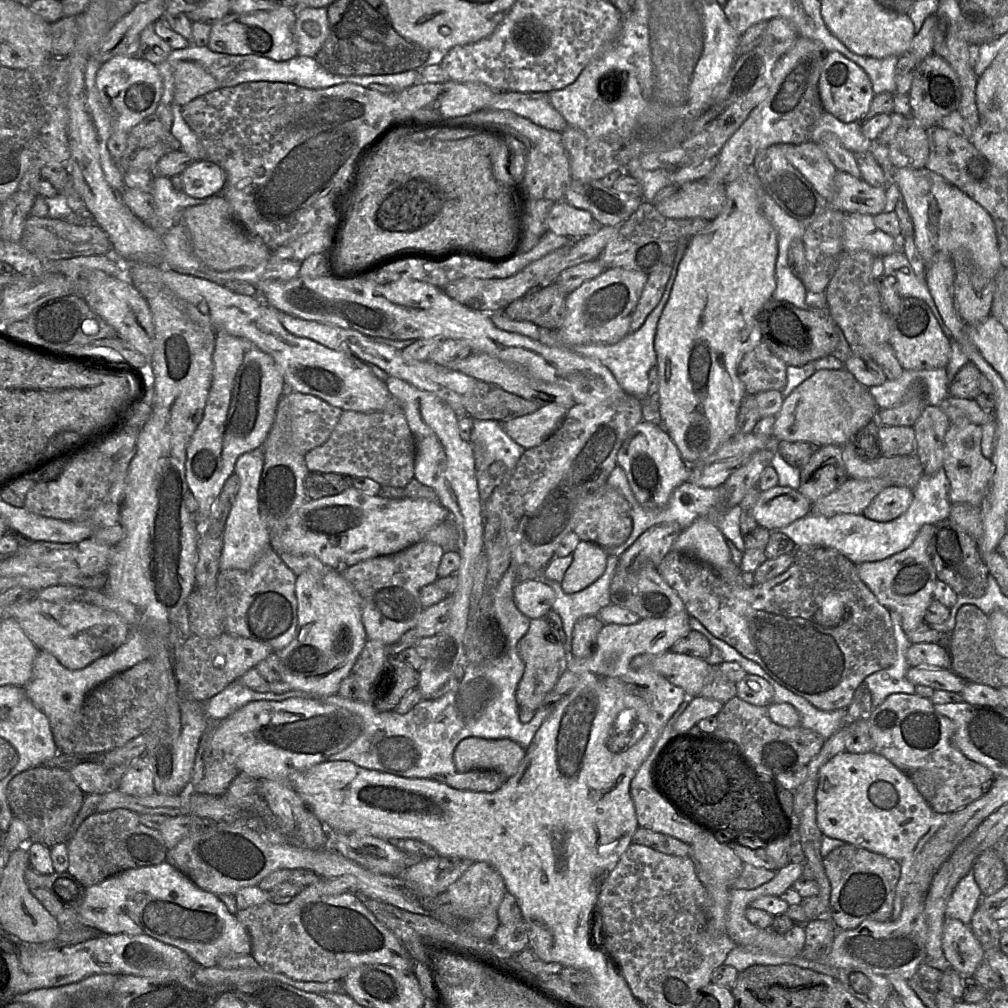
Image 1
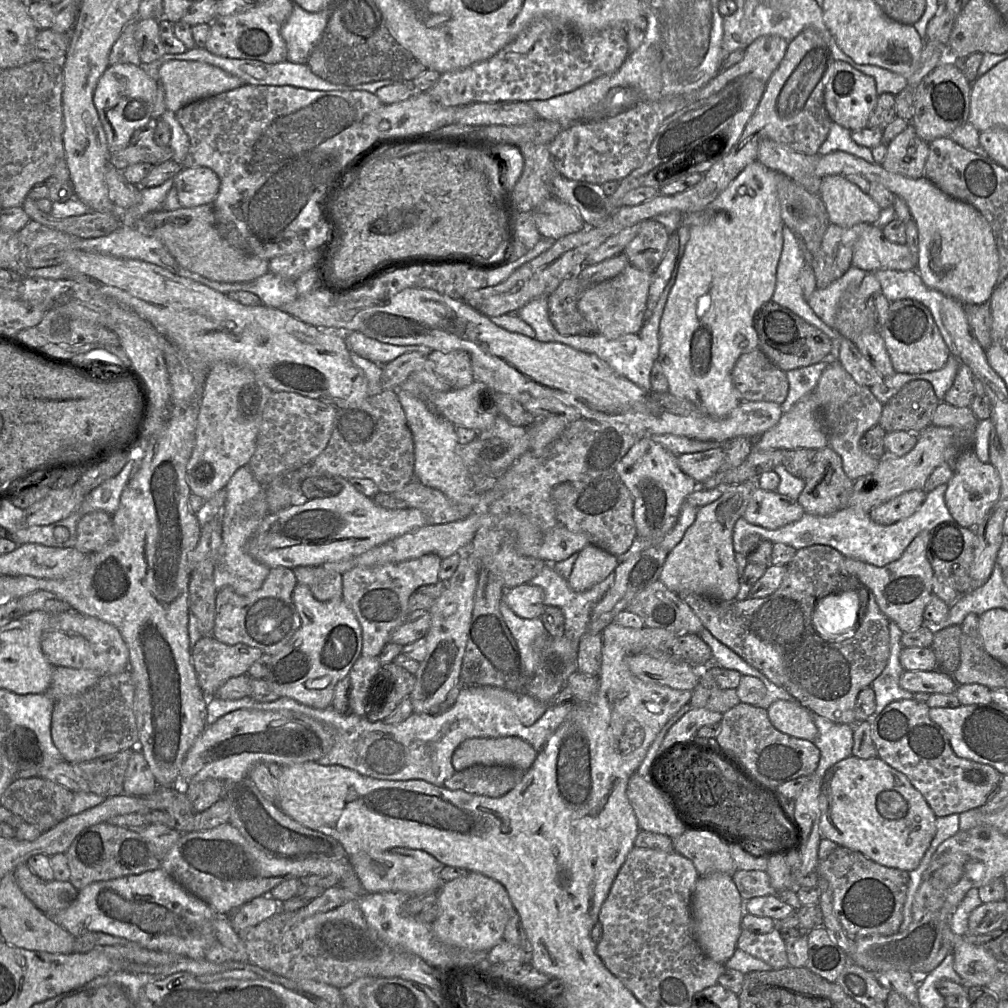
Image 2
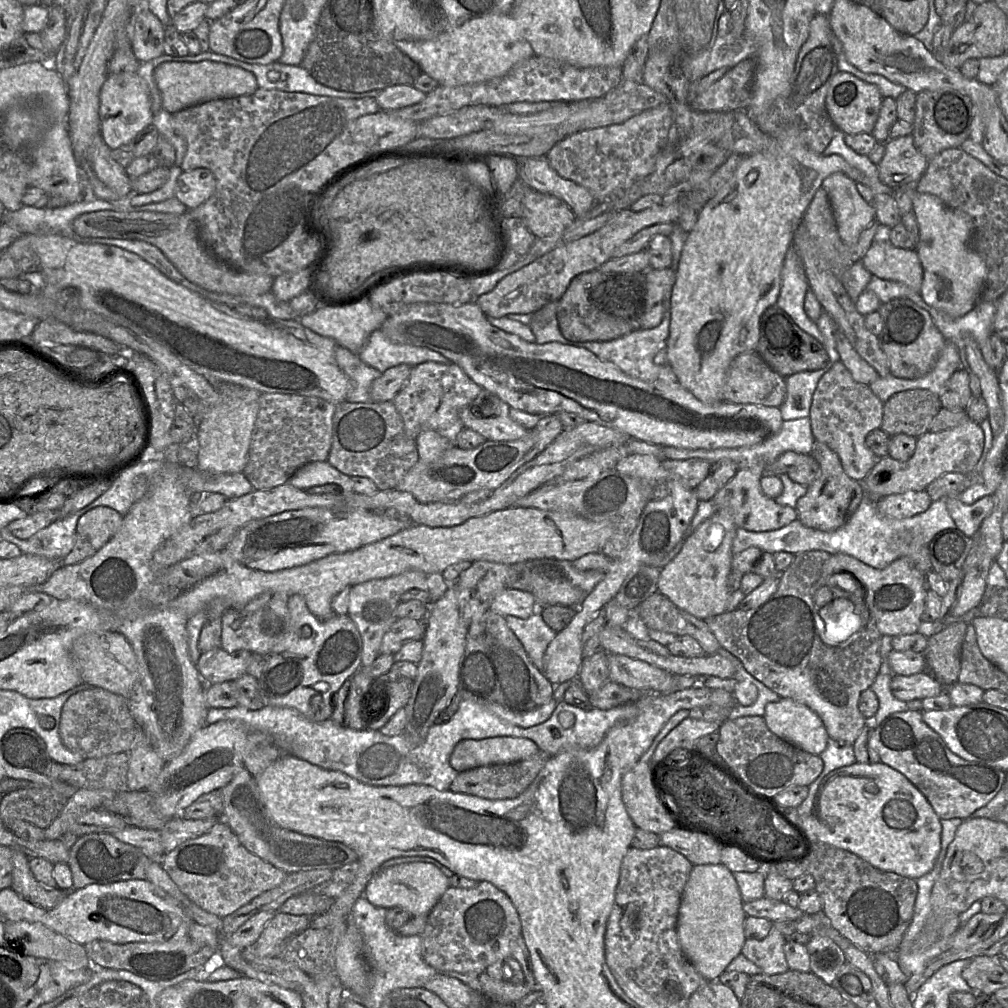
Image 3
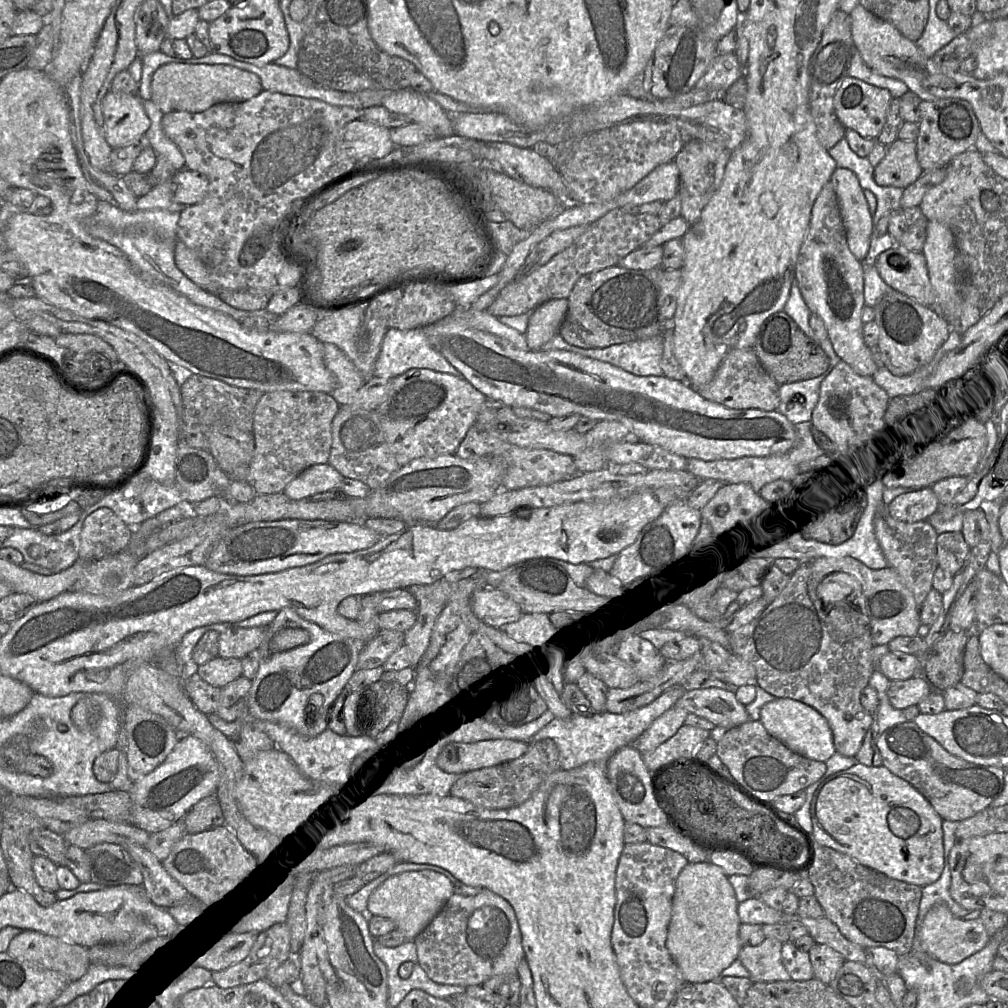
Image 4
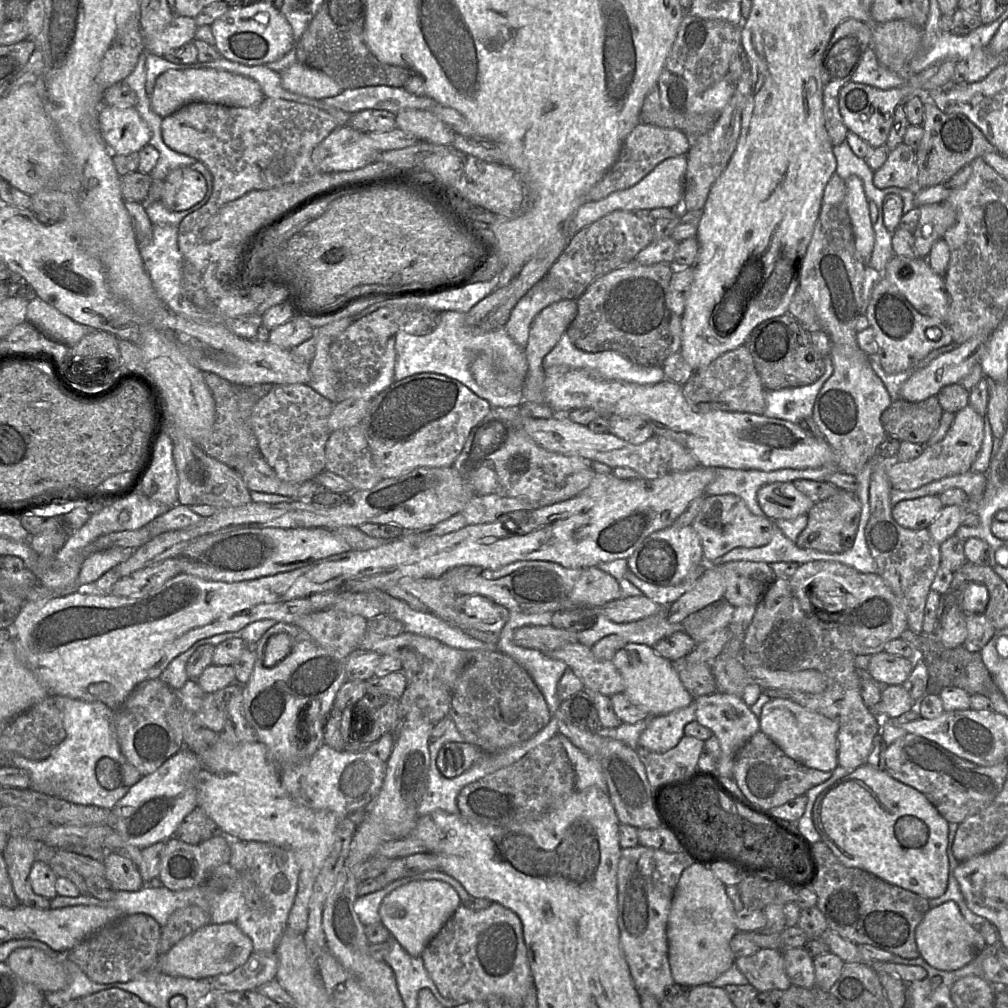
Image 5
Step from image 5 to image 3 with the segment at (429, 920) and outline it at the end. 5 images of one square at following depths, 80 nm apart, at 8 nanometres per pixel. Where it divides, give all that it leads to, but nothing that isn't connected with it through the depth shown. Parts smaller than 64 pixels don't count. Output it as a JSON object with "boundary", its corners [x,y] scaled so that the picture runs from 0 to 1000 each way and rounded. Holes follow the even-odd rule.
{"boundary":[[[405,855],[370,865],[360,888],[373,900],[398,900],[410,910],[414,910],[426,908],[446,879],[444,870],[433,859],[421,855]]]}

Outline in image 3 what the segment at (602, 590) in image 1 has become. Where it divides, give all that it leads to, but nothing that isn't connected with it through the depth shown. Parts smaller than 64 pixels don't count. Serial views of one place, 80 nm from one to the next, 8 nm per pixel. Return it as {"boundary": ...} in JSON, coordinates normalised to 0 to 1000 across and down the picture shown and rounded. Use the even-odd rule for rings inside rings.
{"boundary":[[[530,555],[508,562],[513,565],[513,575],[506,583],[527,588],[536,604],[557,600],[572,606],[591,582],[589,580],[584,586],[571,583],[558,562],[549,555]]]}

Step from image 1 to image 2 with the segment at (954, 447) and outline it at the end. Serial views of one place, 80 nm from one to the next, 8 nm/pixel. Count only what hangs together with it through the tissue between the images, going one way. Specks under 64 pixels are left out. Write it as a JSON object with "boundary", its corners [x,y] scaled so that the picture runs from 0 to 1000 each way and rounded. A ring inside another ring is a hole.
{"boundary":[[[965,443],[957,445],[948,455],[945,472],[938,488],[938,499],[950,521],[965,525],[977,514],[991,494],[992,475],[982,458],[973,458]]]}

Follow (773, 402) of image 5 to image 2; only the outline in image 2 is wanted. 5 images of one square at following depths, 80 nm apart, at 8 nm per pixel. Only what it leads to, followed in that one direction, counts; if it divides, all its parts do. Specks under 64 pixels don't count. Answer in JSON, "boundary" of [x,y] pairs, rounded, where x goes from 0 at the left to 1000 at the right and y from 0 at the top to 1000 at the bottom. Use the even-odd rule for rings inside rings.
{"boundary":[[[817,356],[810,361],[780,369],[783,387],[779,398],[775,401],[777,410],[782,409],[798,393],[808,390],[816,369],[832,358],[828,358],[823,362],[822,359],[823,357]]]}

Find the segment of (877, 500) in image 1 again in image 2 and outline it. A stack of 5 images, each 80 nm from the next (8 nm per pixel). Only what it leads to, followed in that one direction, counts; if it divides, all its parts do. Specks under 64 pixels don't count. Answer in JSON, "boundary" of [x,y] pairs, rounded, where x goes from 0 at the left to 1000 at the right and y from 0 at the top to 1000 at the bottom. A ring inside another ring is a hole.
{"boundary":[[[916,486],[901,487],[866,503],[862,512],[871,520],[884,521],[907,510],[918,494]]]}

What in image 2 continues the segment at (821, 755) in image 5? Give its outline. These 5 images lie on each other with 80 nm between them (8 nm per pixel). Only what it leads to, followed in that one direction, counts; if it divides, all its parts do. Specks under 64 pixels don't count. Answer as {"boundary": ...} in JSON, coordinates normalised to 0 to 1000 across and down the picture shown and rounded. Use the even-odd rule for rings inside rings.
{"boundary":[[[772,694],[766,697],[761,704],[762,712],[771,724],[806,736],[811,732],[812,723],[805,705],[793,696]]]}

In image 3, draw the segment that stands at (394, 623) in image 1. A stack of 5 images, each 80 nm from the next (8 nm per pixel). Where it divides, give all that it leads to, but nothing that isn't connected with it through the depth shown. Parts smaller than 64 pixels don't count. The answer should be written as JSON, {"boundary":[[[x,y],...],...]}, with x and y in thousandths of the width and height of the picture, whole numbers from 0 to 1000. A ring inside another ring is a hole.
{"boundary":[[[408,565],[393,571],[367,575],[346,583],[345,610],[353,619],[358,630],[358,660],[368,660],[377,649],[380,631],[394,615],[392,606],[397,598],[398,590],[409,584],[423,586],[427,591],[424,604],[442,588],[445,579],[441,577],[438,568],[421,568]]]}

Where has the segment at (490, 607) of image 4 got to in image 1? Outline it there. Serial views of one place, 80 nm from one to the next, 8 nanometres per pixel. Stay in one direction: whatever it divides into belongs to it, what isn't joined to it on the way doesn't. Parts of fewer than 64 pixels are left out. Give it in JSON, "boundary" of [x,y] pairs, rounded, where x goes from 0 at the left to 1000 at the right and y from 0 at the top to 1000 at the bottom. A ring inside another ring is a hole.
{"boundary":[[[534,572],[514,578],[510,583],[510,597],[514,605],[526,614],[539,613],[551,594],[549,584]]]}

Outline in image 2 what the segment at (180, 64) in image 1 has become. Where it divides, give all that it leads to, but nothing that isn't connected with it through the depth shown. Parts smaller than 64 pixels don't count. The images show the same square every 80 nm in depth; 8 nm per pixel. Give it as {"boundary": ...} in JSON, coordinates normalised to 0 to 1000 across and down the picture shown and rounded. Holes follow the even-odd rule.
{"boundary":[[[167,60],[158,67],[158,75],[164,90],[165,108],[173,111],[188,102],[231,89],[242,83],[236,76],[218,67],[196,61]]]}

